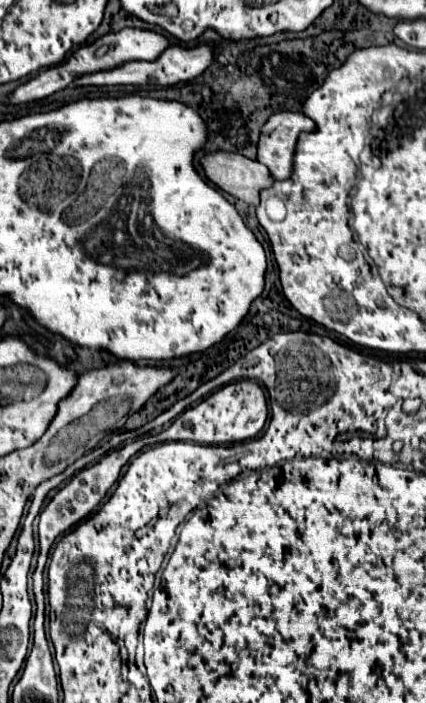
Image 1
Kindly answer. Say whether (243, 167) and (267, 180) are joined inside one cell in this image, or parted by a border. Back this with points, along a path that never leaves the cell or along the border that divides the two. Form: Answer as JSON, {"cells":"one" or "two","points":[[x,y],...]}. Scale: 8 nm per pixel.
{"cells":"one","points":[[252,181]]}

